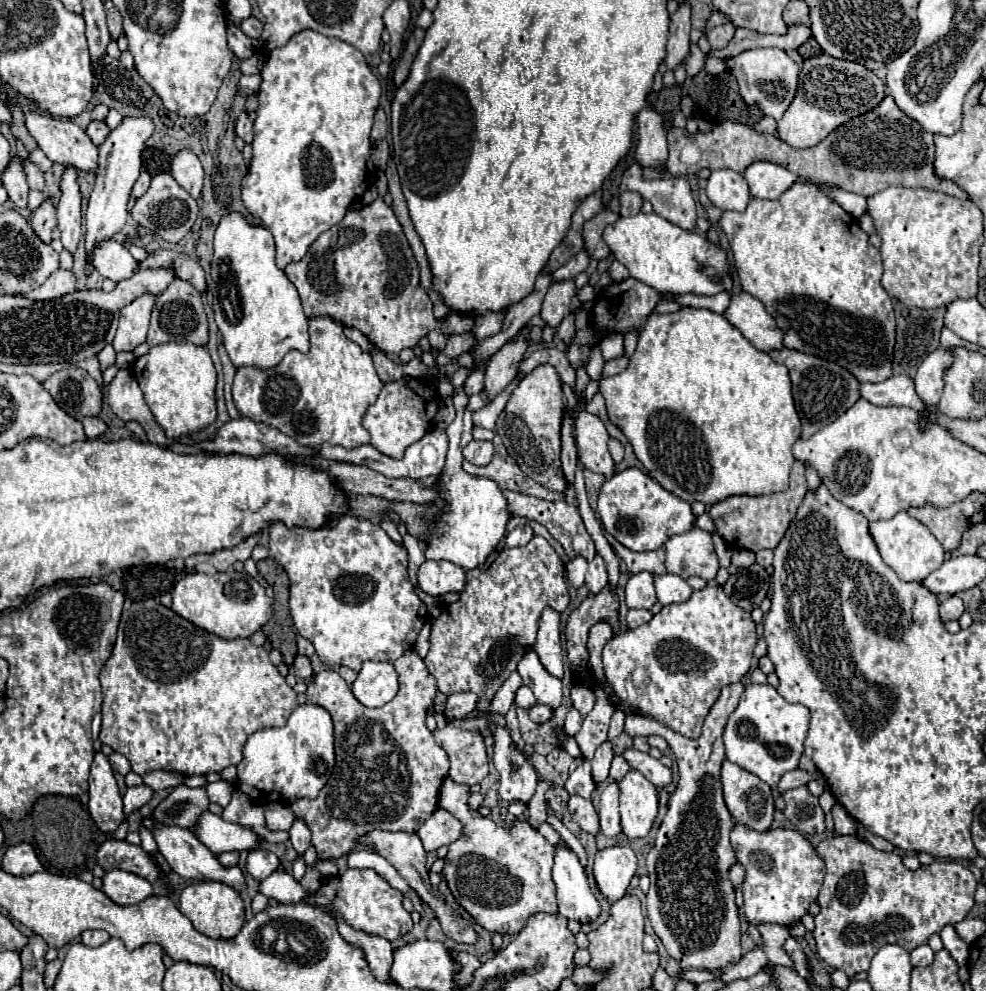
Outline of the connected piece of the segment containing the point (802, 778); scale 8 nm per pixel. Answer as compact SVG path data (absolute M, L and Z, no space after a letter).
M790 770L790 772L786 772L786 774L780 778L780 782L778 782L778 792L782 794L782 792L786 792L786 790L804 786L804 784L808 784L810 780L822 780L822 782L824 782L824 778L822 778L820 772L810 774L810 772L806 772L806 770Z

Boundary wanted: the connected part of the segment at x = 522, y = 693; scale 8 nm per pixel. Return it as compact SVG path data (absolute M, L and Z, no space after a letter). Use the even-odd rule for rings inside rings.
M520 686L518 688L518 692L516 692L516 698L514 698L514 702L516 702L516 706L520 706L520 708L532 708L534 704L536 704L536 698L534 698L534 694L530 692L530 688L528 686Z

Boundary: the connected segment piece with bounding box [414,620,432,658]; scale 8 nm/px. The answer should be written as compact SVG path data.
M428 620L428 622L424 624L424 628L422 628L422 632L418 634L416 644L414 644L414 650L416 650L422 658L428 654L428 648L430 648L430 628L432 628L432 622Z

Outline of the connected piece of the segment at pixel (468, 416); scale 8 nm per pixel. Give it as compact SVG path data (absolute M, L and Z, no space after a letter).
M460 366L452 376L452 384L454 384L452 400L456 408L456 418L446 428L446 434L450 438L450 450L446 456L444 474L438 480L440 500L444 502L446 510L430 522L431 533L425 550L426 559L446 560L462 566L464 570L472 570L488 558L488 554L502 542L504 526L510 518L500 486L490 478L476 478L462 470L462 460L464 460L462 450L472 440L472 412L466 408L468 394L464 392L464 382L472 370L474 368Z

